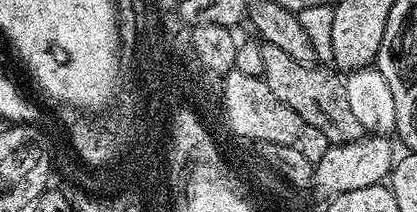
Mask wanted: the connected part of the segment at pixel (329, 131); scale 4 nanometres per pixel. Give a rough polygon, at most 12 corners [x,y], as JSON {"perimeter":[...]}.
{"perimeter":[[262,43],[271,94],[330,145],[366,135],[336,71]]}

